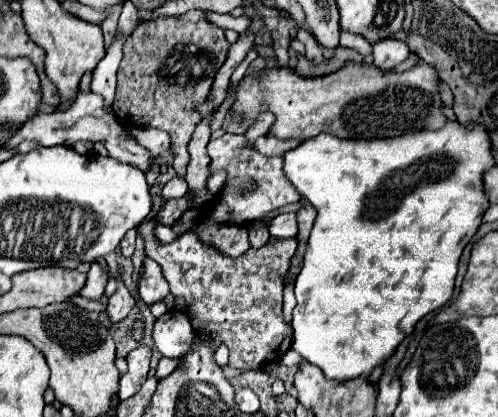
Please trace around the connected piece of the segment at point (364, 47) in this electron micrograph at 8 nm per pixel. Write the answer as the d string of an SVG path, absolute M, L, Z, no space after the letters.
M347 31L340 32L339 44L358 51L363 57L372 52L372 46L364 37Z

